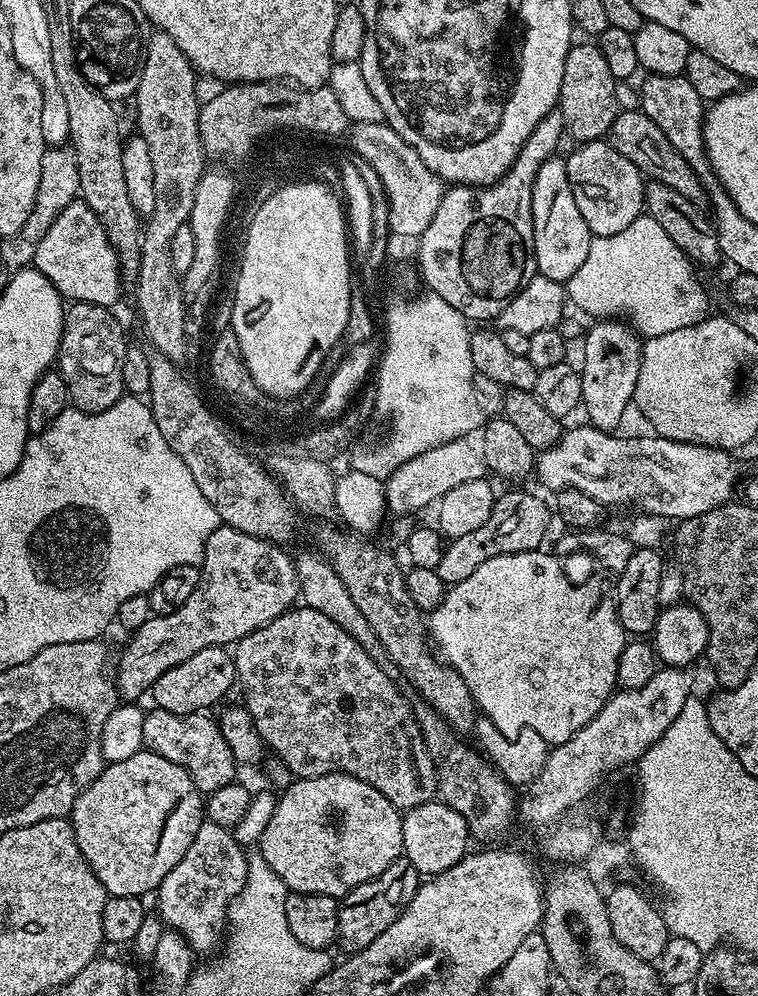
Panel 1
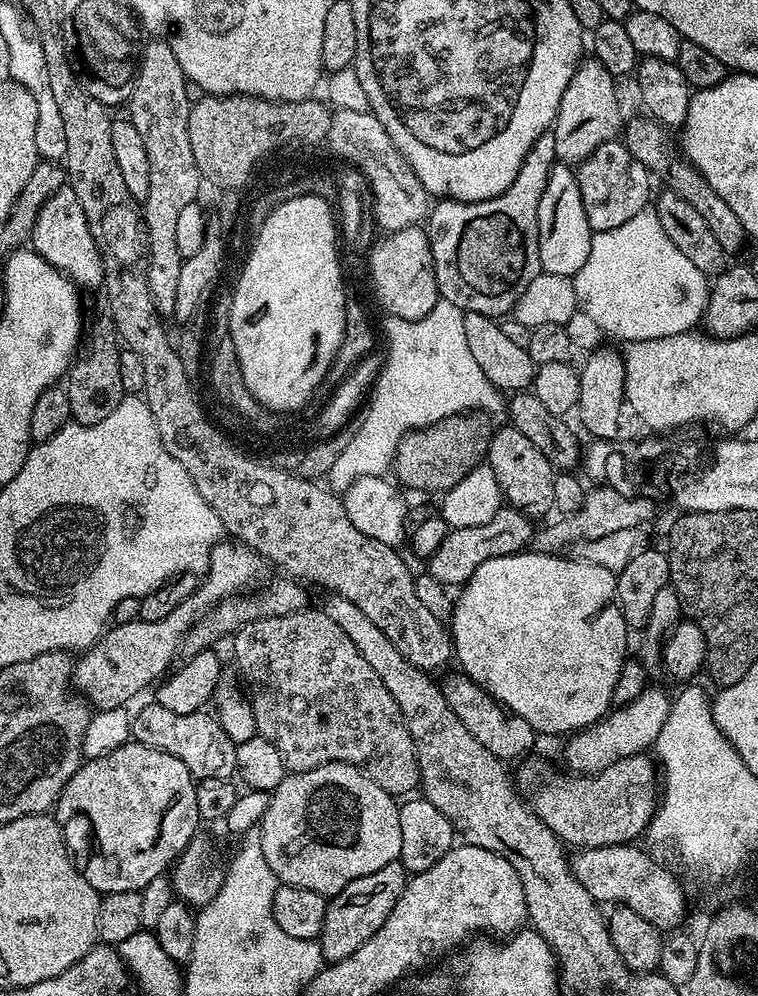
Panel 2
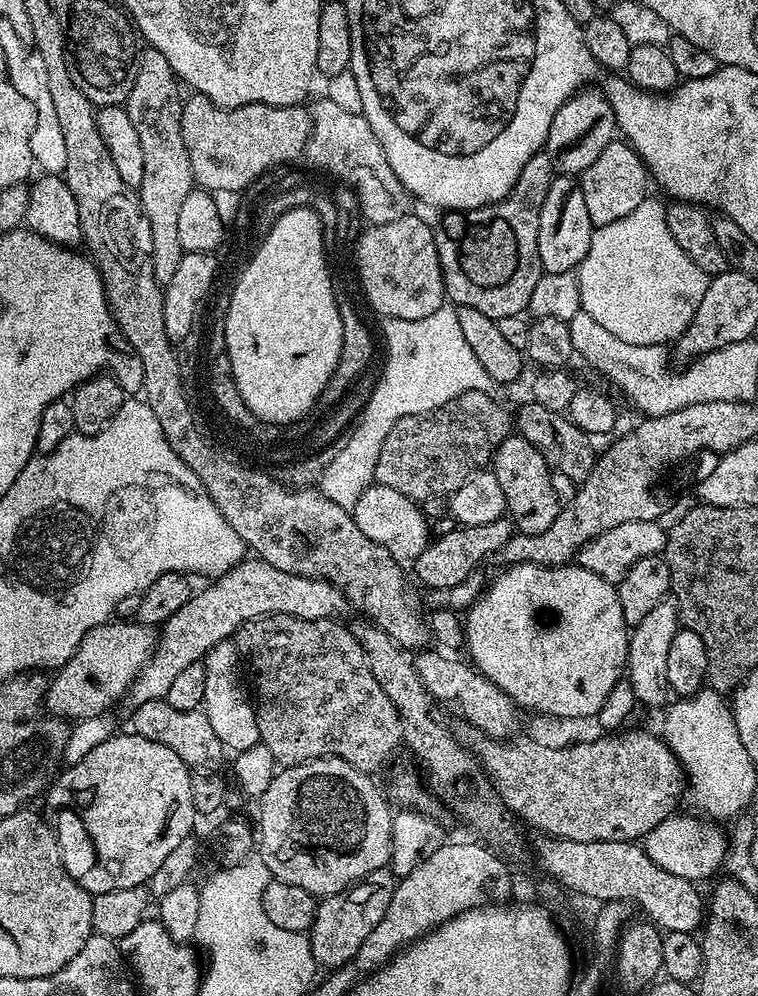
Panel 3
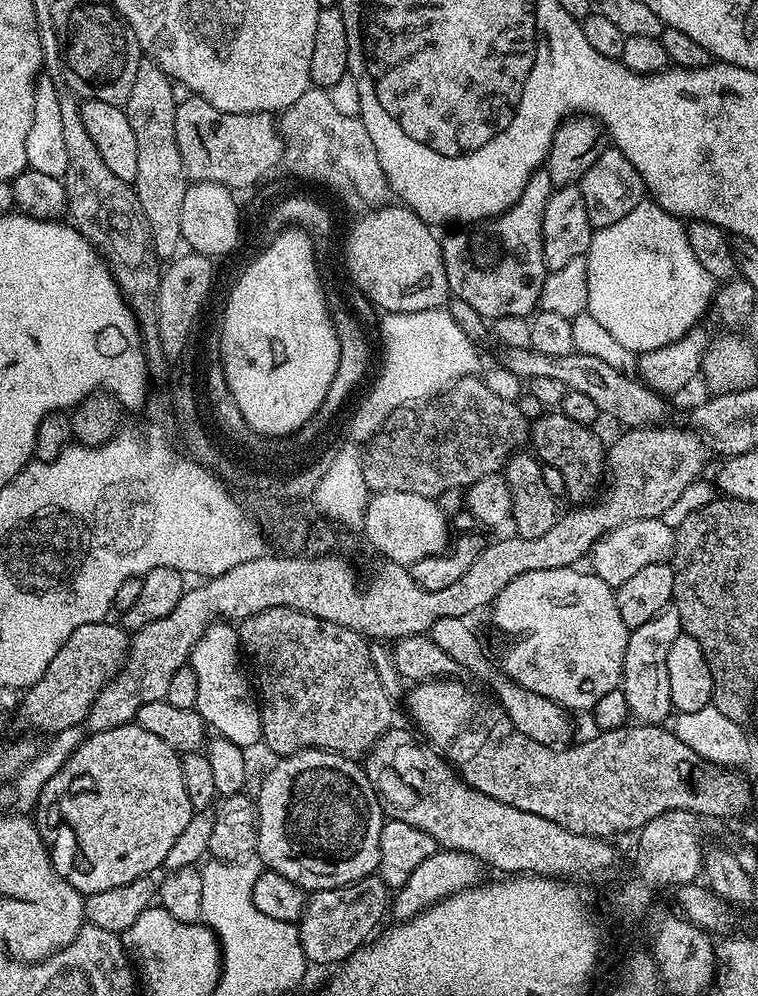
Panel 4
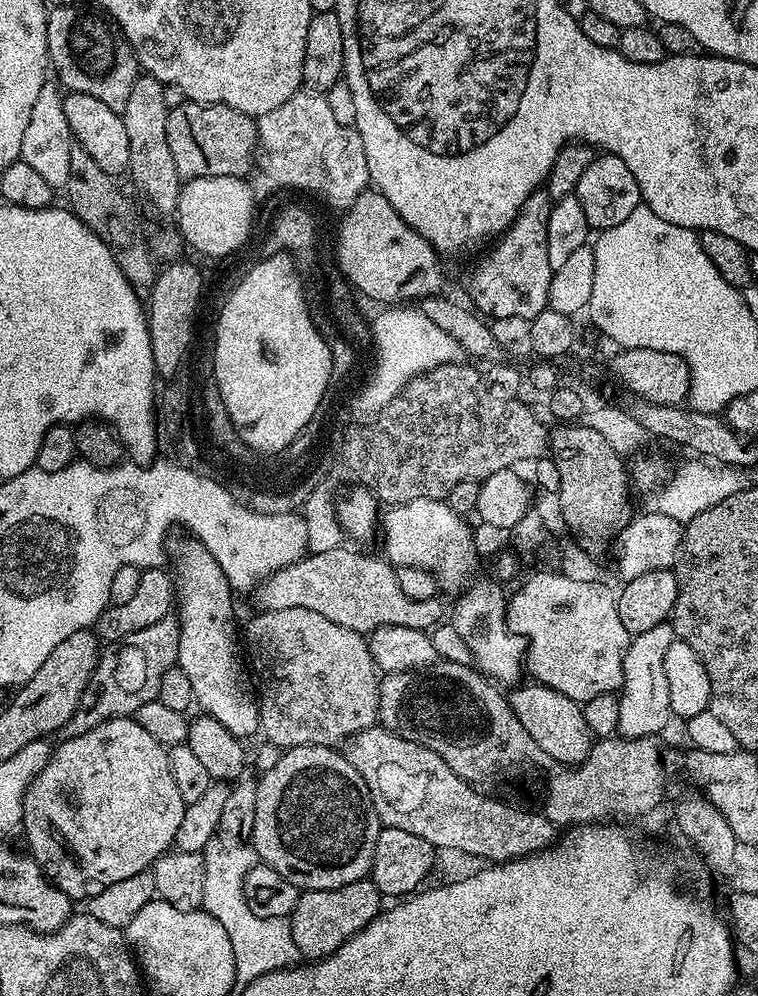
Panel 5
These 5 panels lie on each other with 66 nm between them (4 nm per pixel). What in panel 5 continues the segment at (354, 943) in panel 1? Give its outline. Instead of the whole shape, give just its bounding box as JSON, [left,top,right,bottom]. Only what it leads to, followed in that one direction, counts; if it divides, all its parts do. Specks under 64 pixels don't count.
[290,878,382,961]

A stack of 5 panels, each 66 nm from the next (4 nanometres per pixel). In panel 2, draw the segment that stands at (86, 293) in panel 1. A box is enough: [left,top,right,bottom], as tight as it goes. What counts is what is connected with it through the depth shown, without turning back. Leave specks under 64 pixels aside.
[30,186,104,289]

